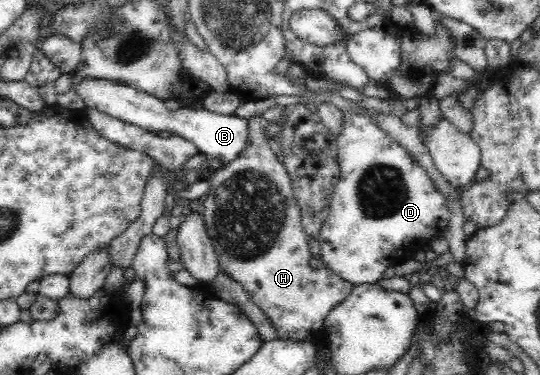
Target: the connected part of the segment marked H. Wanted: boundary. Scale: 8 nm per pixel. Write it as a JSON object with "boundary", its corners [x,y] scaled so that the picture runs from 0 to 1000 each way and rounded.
{"boundary":[[[485,299],[469,301],[459,317],[459,381],[452,400],[389,472],[391,509],[380,531],[376,579],[381,621],[402,672],[407,723],[446,757],[461,800],[502,853],[502,869],[509,875],[509,904],[585,912],[585,893],[600,872],[602,845],[624,811],[635,808],[656,763],[606,712],[583,720],[572,709],[576,680],[572,640],[557,595],[559,568],[544,525],[531,451],[506,411],[483,349],[489,328]]]}

